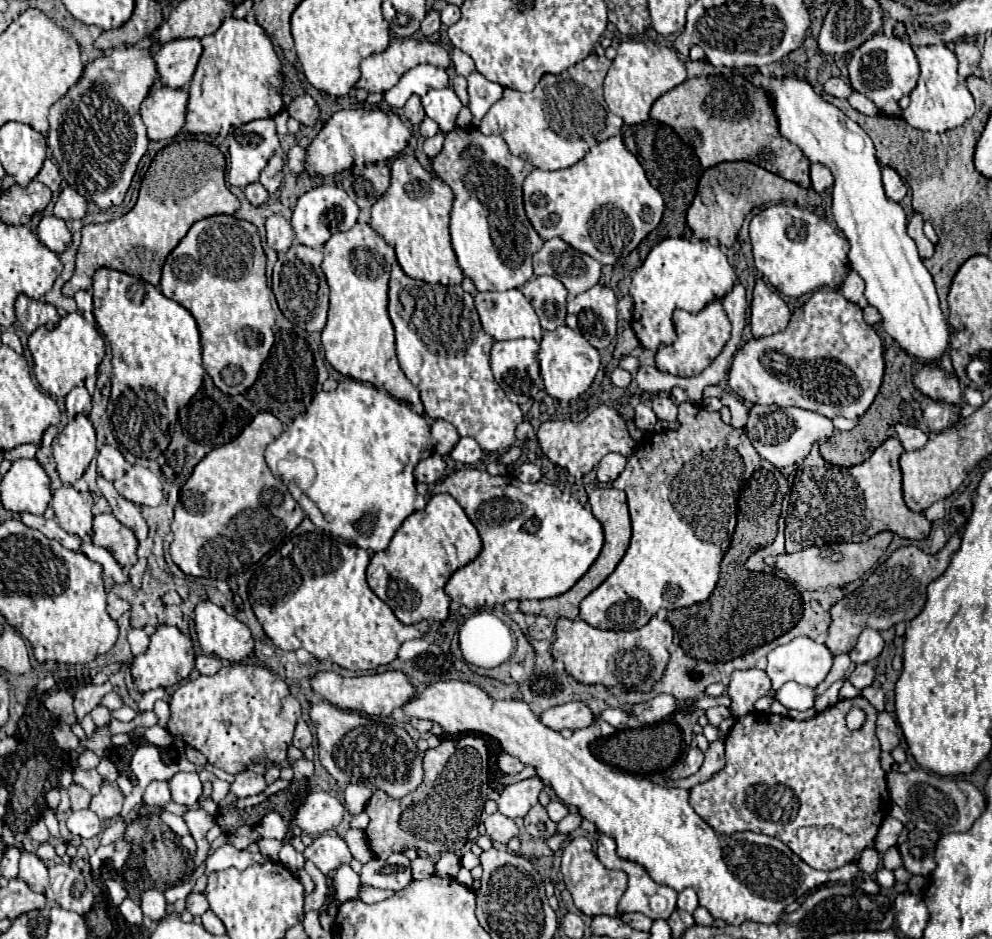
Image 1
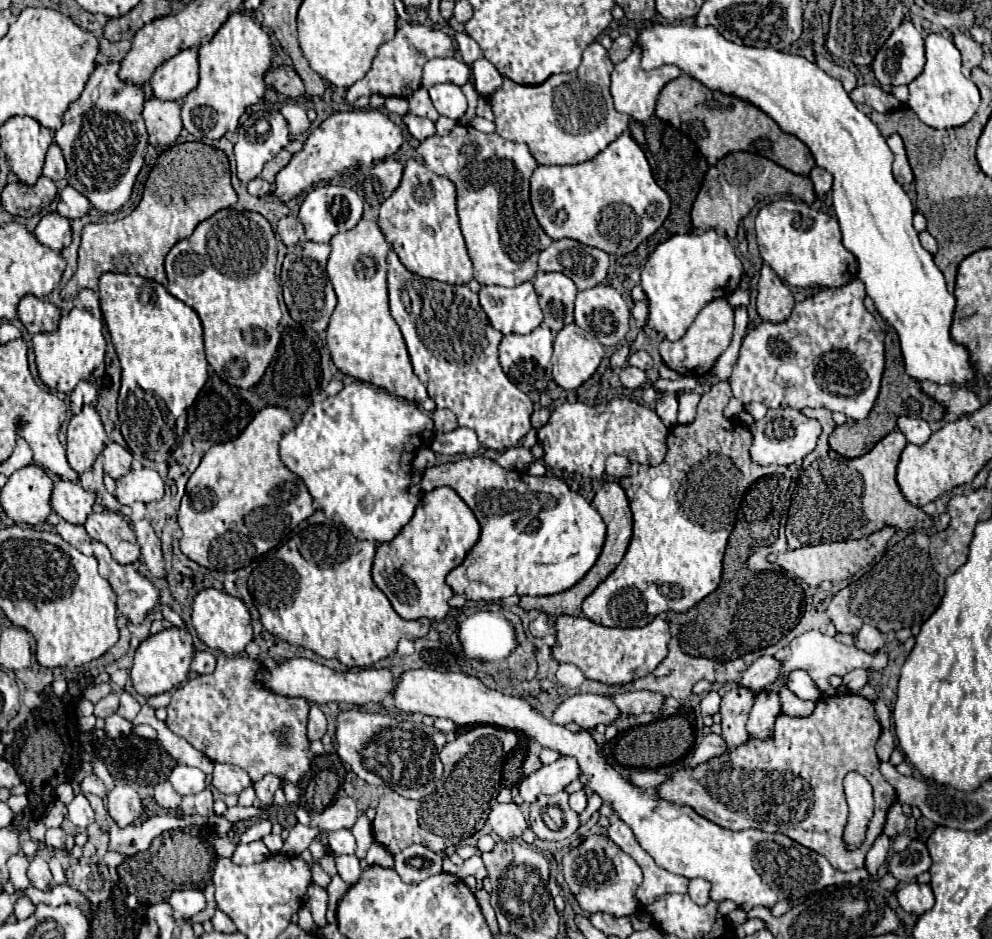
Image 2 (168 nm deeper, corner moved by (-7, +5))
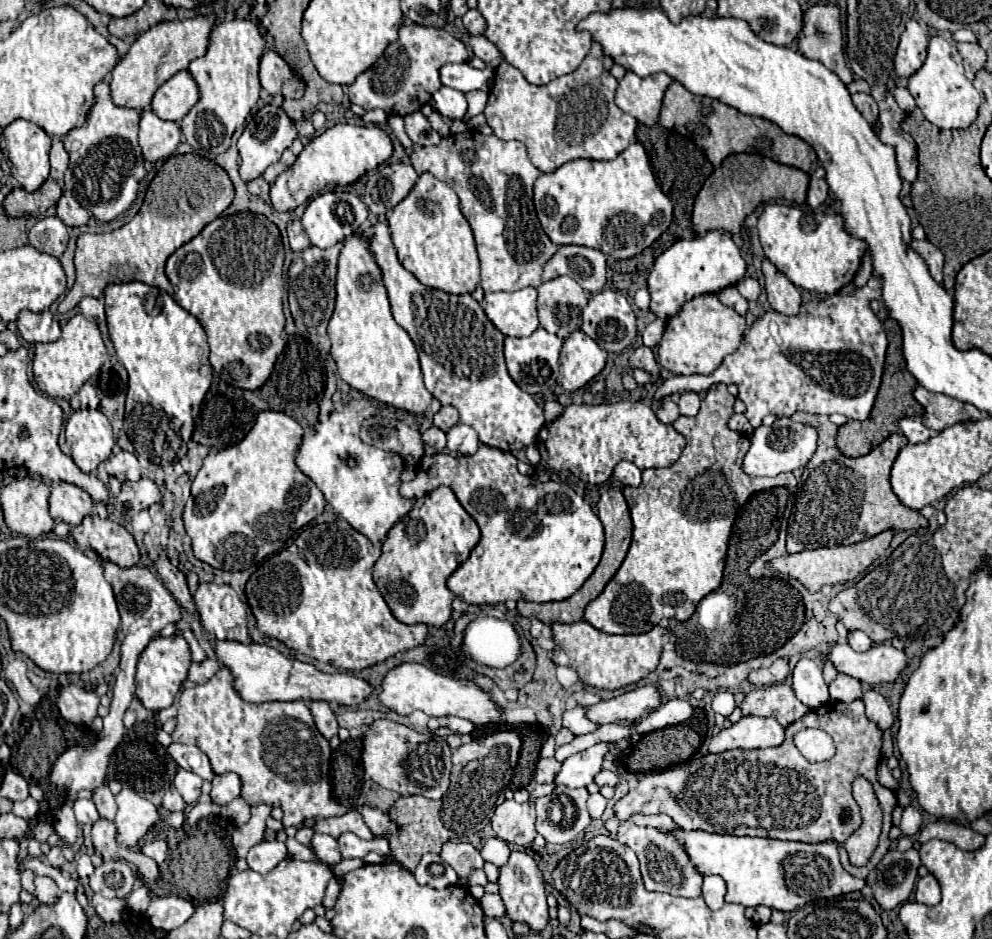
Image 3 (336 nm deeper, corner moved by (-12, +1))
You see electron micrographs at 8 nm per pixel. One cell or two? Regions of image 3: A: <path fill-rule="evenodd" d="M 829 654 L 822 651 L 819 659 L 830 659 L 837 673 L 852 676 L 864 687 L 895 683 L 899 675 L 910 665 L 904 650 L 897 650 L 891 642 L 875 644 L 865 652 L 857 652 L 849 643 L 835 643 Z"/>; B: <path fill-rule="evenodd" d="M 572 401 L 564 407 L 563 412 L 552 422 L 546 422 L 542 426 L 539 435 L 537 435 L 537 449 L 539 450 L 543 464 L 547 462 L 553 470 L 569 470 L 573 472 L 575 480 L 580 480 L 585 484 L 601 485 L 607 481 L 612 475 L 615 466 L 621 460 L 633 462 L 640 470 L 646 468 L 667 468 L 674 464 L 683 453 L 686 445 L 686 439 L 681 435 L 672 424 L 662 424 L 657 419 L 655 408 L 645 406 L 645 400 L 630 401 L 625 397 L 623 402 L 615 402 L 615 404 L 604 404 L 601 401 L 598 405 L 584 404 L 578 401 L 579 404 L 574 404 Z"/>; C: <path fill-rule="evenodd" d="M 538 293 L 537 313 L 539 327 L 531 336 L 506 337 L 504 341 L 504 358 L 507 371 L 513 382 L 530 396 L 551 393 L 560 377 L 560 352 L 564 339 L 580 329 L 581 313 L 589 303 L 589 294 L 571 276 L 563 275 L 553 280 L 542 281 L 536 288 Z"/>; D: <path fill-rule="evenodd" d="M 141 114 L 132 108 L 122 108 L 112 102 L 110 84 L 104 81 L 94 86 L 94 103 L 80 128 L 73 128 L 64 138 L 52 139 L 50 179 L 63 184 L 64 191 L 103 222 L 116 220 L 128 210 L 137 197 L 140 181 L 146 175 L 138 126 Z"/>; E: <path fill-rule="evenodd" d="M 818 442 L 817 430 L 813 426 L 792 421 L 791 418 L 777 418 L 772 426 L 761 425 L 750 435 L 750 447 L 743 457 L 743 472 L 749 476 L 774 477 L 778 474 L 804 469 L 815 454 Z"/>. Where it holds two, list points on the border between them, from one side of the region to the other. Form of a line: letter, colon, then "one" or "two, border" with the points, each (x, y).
A: one
B: one
C: two, border (540, 325), (552, 332), (563, 339)
D: two, border (62, 138), (61, 141), (68, 156), (68, 164), (63, 174), (63, 183)
E: one

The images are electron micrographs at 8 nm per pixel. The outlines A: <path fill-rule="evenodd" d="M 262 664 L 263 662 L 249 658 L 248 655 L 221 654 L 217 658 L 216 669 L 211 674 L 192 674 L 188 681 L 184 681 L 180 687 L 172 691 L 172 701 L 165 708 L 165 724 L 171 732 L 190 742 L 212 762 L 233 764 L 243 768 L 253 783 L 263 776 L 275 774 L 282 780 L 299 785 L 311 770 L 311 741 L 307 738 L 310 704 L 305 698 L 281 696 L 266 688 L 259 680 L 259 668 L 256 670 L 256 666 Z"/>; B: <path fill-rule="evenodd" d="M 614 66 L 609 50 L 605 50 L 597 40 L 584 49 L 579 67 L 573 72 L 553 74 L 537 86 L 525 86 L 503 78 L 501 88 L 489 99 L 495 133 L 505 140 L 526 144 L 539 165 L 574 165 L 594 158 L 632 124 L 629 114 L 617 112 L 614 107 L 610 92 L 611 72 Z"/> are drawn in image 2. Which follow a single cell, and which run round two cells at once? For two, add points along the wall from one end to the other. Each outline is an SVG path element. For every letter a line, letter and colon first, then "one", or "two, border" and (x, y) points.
A: one
B: one

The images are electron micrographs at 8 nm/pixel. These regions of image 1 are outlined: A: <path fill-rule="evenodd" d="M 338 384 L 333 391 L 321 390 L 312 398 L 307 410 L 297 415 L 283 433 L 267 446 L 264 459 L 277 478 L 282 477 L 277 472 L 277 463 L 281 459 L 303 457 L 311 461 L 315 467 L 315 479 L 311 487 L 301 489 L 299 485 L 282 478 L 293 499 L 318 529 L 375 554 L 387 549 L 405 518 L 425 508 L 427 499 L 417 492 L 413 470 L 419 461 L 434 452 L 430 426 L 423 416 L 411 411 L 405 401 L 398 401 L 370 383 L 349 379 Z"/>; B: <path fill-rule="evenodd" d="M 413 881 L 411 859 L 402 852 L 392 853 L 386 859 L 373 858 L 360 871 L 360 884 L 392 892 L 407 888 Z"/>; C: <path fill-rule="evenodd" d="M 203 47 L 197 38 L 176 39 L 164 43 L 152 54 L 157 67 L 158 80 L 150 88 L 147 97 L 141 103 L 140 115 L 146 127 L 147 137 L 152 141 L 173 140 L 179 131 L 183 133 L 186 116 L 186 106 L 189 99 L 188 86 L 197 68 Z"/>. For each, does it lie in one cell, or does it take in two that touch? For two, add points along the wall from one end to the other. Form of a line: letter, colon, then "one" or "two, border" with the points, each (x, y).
A: one
B: one
C: two, border (157, 83), (159, 82), (165, 87), (187, 88)

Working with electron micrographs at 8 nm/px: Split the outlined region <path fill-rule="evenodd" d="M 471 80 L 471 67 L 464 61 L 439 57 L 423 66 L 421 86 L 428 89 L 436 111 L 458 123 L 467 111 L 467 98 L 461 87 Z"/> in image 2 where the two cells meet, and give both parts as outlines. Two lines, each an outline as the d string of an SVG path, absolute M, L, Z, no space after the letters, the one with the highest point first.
M455 57L432 58L423 66L421 86L426 89L442 83L452 83L462 87L472 80L471 67Z
M452 83L436 84L428 89L434 108L441 116L458 123L467 111L467 98L460 86Z

